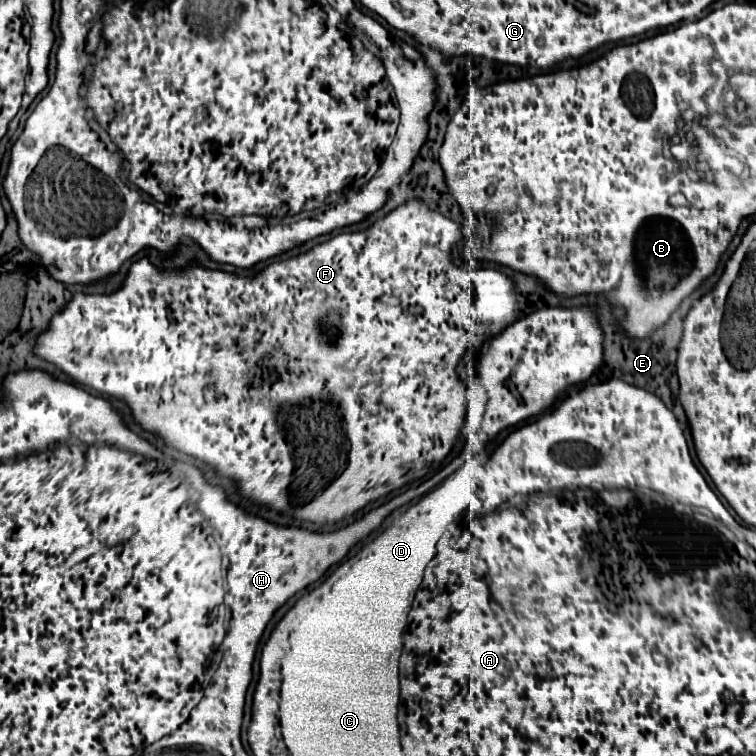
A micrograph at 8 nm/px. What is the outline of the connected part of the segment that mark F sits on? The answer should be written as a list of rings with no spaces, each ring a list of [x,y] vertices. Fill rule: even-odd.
[[[408,199],[388,215],[380,217],[368,229],[340,233],[292,259],[274,261],[254,277],[242,277],[238,273],[226,273],[220,269],[206,269],[196,261],[180,271],[164,271],[152,265],[150,257],[142,257],[140,261],[132,263],[122,287],[116,291],[98,295],[82,291],[74,293],[64,309],[60,309],[50,319],[48,327],[36,335],[32,353],[52,363],[66,377],[70,377],[72,383],[124,401],[130,407],[134,421],[142,429],[160,435],[168,447],[174,447],[180,453],[210,465],[218,477],[234,481],[244,499],[256,505],[264,505],[280,515],[292,517],[294,521],[334,525],[364,509],[366,505],[404,487],[404,475],[418,459],[424,459],[426,465],[432,465],[436,461],[442,463],[450,455],[466,427],[470,409],[470,397],[466,393],[468,387],[456,369],[462,367],[464,355],[468,351],[478,353],[482,349],[482,341],[490,341],[516,321],[516,285],[508,275],[496,269],[466,269],[452,263],[452,249],[462,239],[464,223],[436,213],[424,199]],[[184,277],[192,277],[192,285]],[[166,305],[172,310],[172,320],[166,315]],[[273,374],[280,375],[276,383],[270,381],[269,376]]]

